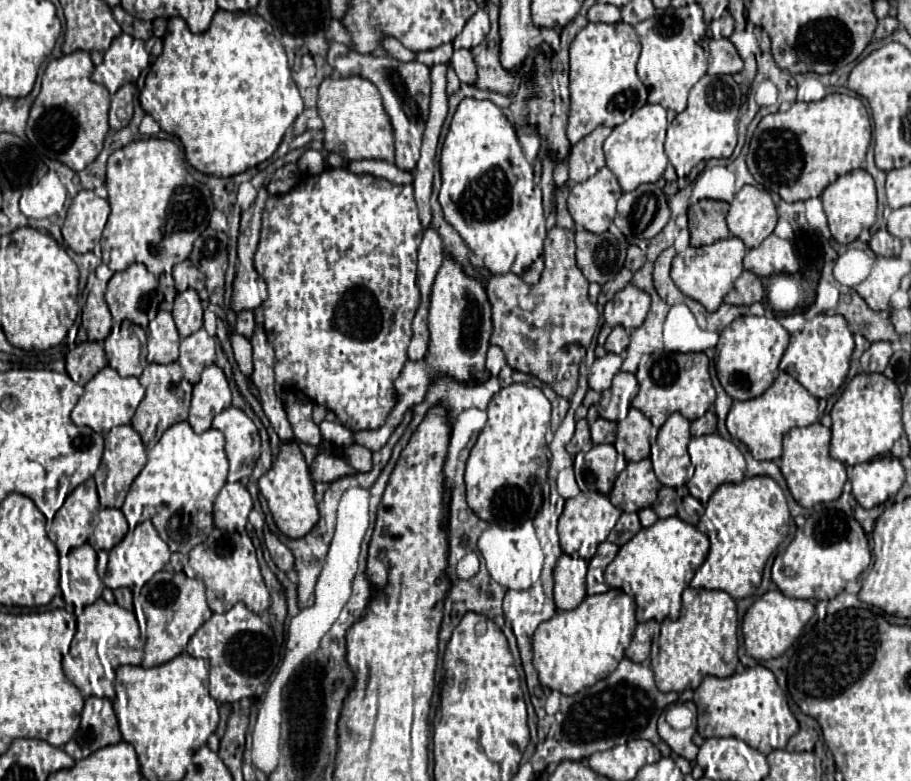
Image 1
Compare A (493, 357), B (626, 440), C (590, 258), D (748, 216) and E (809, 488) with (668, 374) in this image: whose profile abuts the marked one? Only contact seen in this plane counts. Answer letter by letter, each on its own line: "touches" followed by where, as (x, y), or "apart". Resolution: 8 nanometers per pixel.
A: apart
B: touches (644, 415)
C: apart
D: apart
E: apart

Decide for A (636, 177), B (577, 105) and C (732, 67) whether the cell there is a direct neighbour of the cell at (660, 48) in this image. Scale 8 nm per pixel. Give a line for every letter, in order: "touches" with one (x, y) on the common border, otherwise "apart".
A: touches (657, 103)
B: touches (636, 64)
C: touches (708, 55)

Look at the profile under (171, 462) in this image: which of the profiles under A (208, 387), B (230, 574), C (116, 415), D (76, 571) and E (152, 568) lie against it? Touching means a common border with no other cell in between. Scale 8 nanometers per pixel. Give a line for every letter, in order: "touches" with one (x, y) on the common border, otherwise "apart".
A: touches (194, 430)
B: touches (202, 542)
C: apart
D: apart
E: touches (156, 531)

